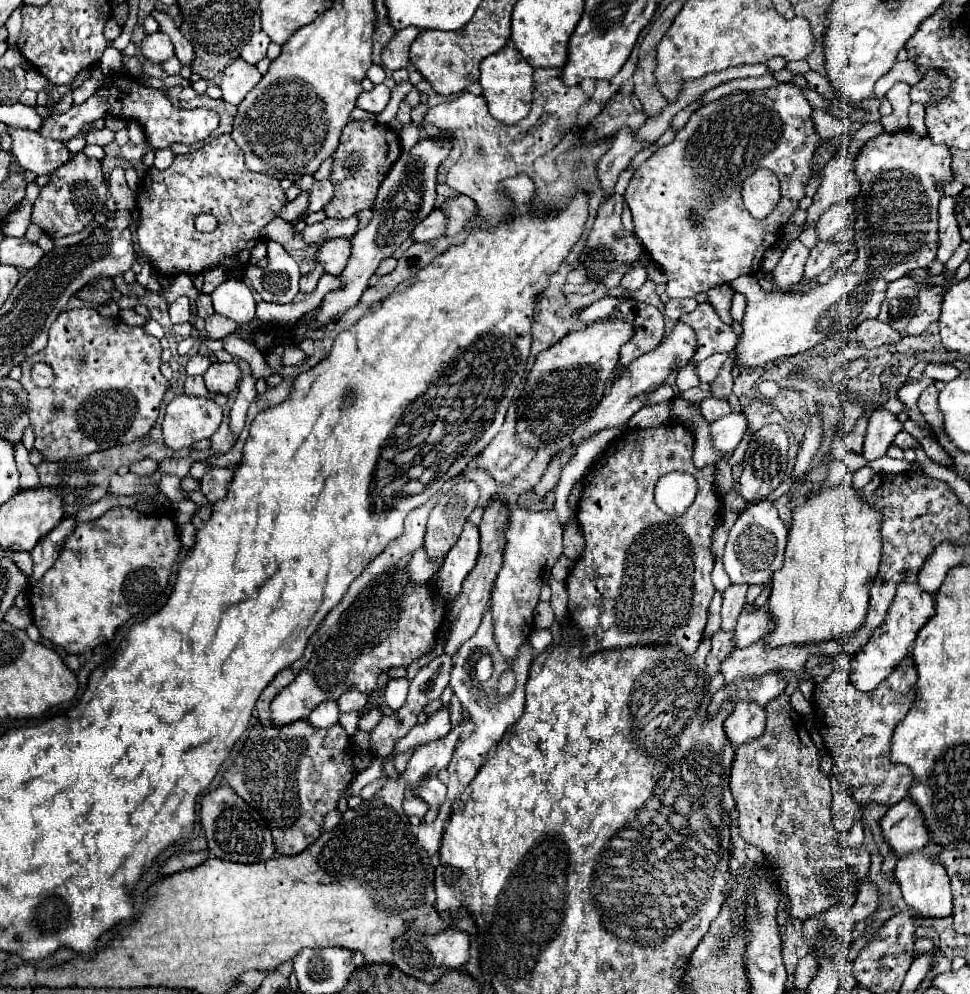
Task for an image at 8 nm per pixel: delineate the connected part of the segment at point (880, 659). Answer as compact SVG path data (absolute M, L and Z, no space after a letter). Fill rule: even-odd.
M902 583L898 587L884 623L872 633L868 643L852 659L852 681L858 691L872 691L890 675L896 663L908 655L918 631L934 615L934 611L934 597L926 593L918 583Z

